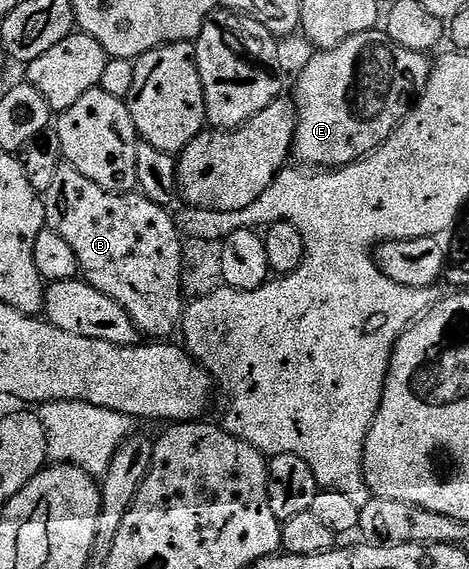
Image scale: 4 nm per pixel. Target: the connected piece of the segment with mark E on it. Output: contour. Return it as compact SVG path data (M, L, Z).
M379 28L371 29L365 33L358 35L350 35L350 39L346 39L342 43L338 43L338 47L333 49L322 49L313 52L313 57L304 65L304 70L300 73L300 78L296 81L296 93L294 92L294 104L296 106L296 138L292 144L294 157L296 157L301 166L319 167L321 169L340 169L343 165L349 165L355 161L361 161L367 153L373 153L380 147L386 138L394 132L400 125L400 122L408 116L408 110L413 104L414 98L417 96L418 90L428 81L430 72L430 61L427 56L418 51L410 51L406 47L398 47L398 43L391 41L387 32L381 31Z

